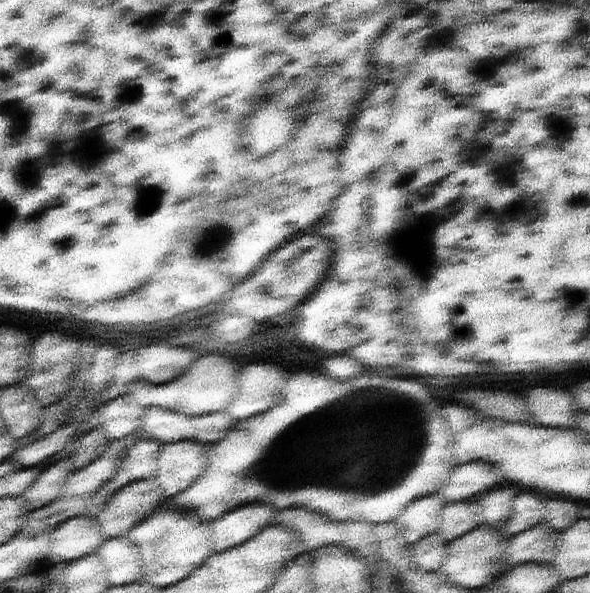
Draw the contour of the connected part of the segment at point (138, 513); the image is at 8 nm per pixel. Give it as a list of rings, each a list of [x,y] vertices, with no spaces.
[[[159,478],[141,479],[141,482],[128,484],[117,493],[99,514],[101,530],[108,539],[127,536],[166,499]]]

